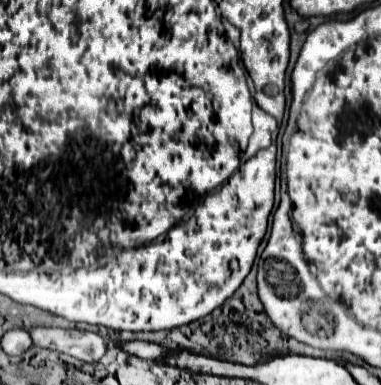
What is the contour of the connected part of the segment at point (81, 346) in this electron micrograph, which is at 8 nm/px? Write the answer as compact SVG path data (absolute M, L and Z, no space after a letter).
M29 327L33 345L47 347L59 353L67 353L81 361L95 363L105 355L107 343L101 335L81 329L53 329L53 327Z

